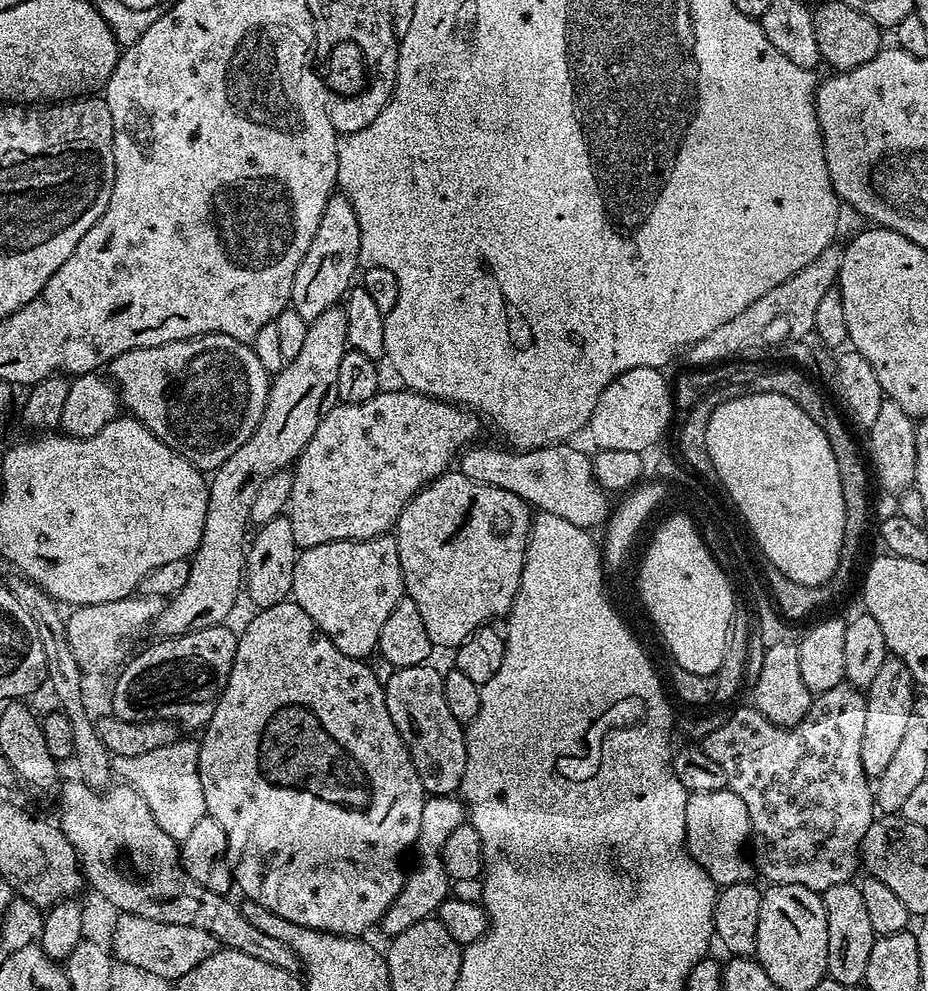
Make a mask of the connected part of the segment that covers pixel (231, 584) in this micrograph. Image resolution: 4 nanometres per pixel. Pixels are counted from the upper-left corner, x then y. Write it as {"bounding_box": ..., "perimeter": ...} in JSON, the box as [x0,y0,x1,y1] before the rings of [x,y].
{"bounding_box":[154,306,349,637],"perimeter":[[[340,306],[331,308],[326,310],[326,314],[320,314],[309,323],[302,350],[293,360],[285,363],[282,371],[271,377],[268,401],[254,434],[250,434],[250,438],[246,438],[246,442],[242,442],[242,446],[238,446],[238,450],[234,450],[234,454],[230,454],[230,458],[226,458],[226,462],[222,462],[222,466],[211,473],[206,522],[200,545],[191,557],[190,578],[186,578],[186,586],[182,586],[182,590],[178,590],[178,594],[171,597],[162,611],[156,615],[154,629],[156,628],[157,637],[185,636],[227,621],[226,618],[231,614],[236,599],[240,594],[242,596],[242,585],[245,583],[244,535],[247,534],[248,528],[250,529],[250,506],[254,506],[254,498],[262,487],[262,482],[266,482],[266,478],[272,477],[273,474],[285,471],[295,461],[306,446],[306,442],[310,442],[314,430],[318,430],[318,422],[324,417],[325,411],[337,403],[338,366],[342,366],[342,358],[349,348],[344,308]]]}

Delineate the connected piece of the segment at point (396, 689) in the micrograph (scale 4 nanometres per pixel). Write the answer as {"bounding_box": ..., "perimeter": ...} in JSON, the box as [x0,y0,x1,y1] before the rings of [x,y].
{"bounding_box":[384,662,466,796],"perimeter":[[[425,662],[396,669],[394,678],[384,684],[384,697],[386,710],[390,710],[390,718],[394,718],[394,726],[408,747],[425,793],[428,796],[450,796],[459,793],[460,783],[466,774],[466,728],[458,722],[458,718],[454,718],[454,714],[450,714],[450,706],[446,706],[441,669],[430,665]]]}

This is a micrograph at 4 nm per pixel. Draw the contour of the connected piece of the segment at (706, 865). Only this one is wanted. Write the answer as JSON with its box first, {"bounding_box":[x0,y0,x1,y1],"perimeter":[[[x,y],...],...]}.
{"bounding_box":[686,788,754,886],"perimeter":[[[728,788],[713,792],[693,792],[686,802],[686,834],[688,852],[718,886],[746,884],[753,879],[754,864],[746,851],[752,821],[748,819],[746,802]]]}

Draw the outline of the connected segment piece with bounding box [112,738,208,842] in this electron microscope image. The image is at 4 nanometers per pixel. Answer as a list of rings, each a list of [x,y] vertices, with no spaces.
[[[177,738],[170,746],[158,746],[158,750],[138,754],[138,758],[113,756],[112,771],[144,799],[158,826],[177,842],[184,840],[194,825],[208,815],[200,777],[200,746],[195,739]]]

